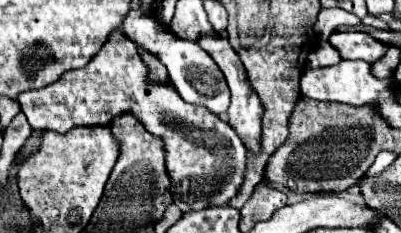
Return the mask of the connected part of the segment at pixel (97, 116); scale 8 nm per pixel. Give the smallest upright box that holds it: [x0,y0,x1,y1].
[17,32,247,210]

